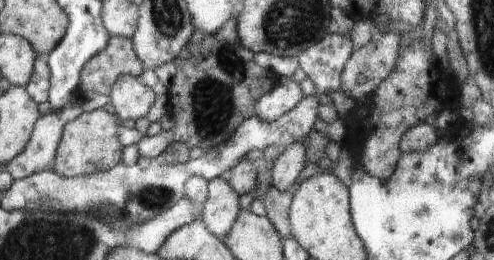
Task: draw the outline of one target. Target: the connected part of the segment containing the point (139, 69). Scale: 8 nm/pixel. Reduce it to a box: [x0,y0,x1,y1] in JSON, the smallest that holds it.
[80,36,145,95]

